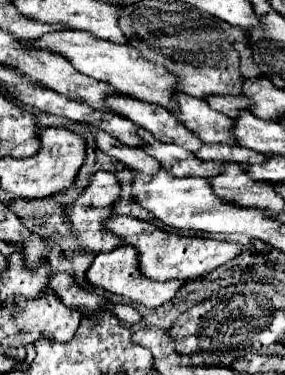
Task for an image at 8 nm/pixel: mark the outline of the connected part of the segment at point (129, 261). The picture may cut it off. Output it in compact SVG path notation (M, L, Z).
M117 246L115 250L107 252L107 254L97 254L93 264L89 266L87 274L85 274L87 282L93 286L93 288L101 288L101 290L107 290L111 294L119 294L119 296L127 296L131 298L133 302L139 302L147 308L157 308L165 302L169 302L175 292L181 288L183 282L179 280L169 280L169 282L155 282L155 280L149 280L149 278L143 278L139 274L139 266L137 266L137 254L135 254L135 248L133 246Z

